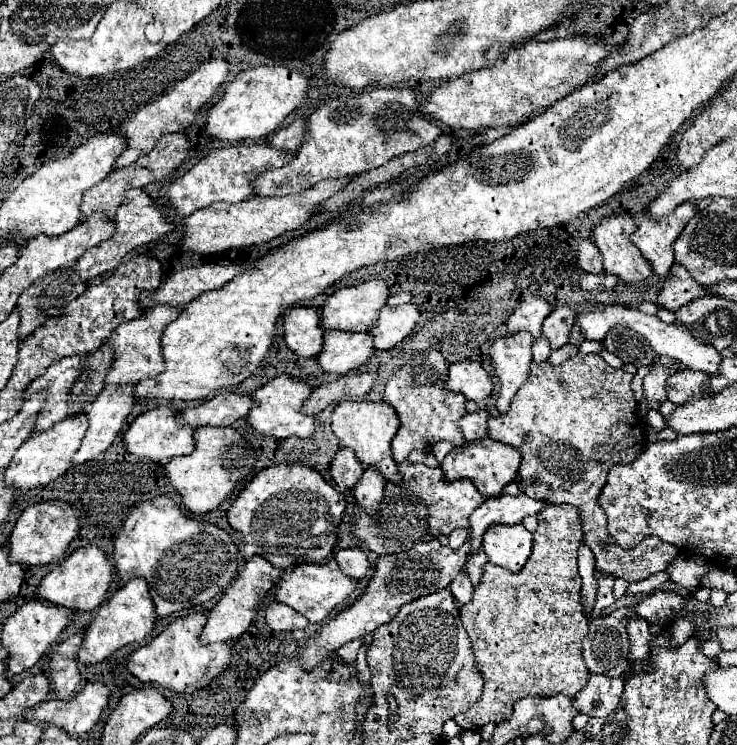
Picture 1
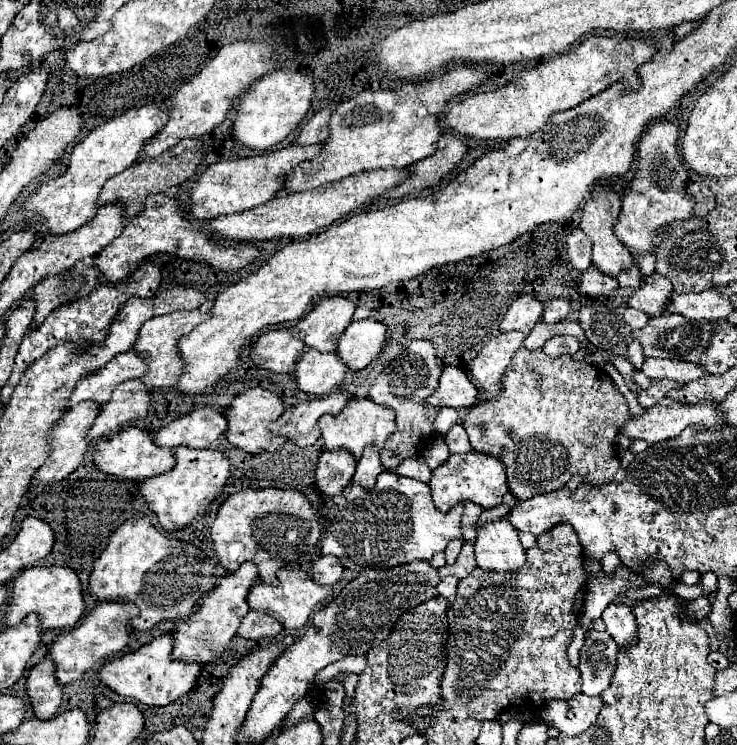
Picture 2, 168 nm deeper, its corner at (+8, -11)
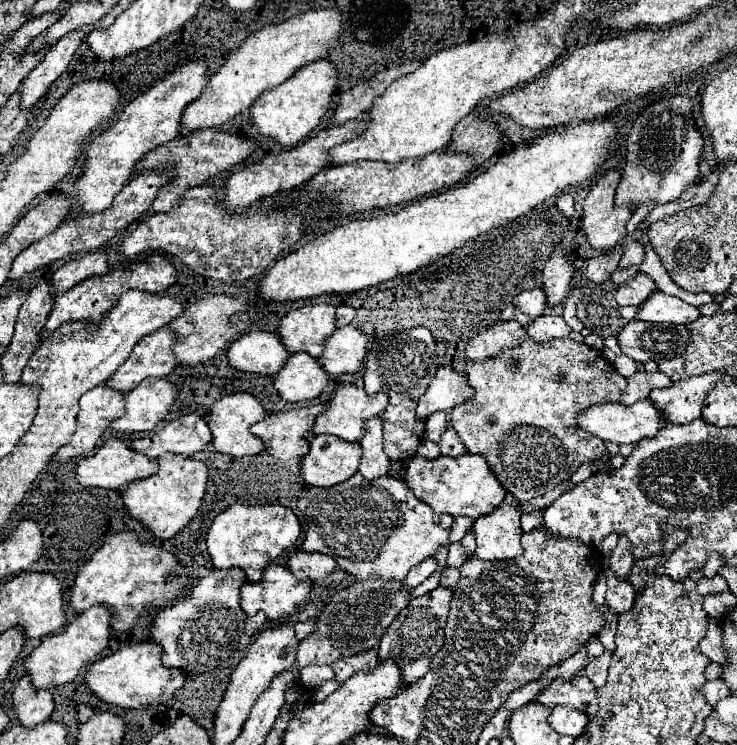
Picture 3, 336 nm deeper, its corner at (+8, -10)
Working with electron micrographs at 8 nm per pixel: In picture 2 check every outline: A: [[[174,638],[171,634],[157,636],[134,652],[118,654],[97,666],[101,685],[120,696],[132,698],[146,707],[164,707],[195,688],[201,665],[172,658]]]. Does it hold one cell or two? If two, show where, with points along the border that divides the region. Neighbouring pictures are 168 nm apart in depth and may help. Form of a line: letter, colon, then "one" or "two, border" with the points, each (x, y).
A: one

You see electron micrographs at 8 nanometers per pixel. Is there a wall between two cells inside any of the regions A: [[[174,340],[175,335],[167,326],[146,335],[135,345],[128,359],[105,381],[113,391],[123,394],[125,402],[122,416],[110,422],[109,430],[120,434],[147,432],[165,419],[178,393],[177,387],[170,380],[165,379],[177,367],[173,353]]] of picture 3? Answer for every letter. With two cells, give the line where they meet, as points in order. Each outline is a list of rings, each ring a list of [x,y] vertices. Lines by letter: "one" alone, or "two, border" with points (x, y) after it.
A: two, border (164, 378), (146, 378), (123, 394)

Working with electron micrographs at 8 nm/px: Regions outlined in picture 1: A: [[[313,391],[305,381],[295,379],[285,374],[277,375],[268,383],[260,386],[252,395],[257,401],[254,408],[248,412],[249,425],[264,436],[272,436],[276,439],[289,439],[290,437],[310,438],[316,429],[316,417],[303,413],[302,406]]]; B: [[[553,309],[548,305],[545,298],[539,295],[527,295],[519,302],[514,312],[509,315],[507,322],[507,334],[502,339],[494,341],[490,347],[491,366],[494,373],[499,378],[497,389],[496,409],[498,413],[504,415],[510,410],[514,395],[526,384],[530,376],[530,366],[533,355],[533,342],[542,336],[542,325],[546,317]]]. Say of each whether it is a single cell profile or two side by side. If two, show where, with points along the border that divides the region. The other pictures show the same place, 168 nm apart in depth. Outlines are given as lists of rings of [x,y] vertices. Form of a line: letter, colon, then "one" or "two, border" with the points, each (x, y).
A: one
B: two, border (507, 334), (526, 331), (534, 340)

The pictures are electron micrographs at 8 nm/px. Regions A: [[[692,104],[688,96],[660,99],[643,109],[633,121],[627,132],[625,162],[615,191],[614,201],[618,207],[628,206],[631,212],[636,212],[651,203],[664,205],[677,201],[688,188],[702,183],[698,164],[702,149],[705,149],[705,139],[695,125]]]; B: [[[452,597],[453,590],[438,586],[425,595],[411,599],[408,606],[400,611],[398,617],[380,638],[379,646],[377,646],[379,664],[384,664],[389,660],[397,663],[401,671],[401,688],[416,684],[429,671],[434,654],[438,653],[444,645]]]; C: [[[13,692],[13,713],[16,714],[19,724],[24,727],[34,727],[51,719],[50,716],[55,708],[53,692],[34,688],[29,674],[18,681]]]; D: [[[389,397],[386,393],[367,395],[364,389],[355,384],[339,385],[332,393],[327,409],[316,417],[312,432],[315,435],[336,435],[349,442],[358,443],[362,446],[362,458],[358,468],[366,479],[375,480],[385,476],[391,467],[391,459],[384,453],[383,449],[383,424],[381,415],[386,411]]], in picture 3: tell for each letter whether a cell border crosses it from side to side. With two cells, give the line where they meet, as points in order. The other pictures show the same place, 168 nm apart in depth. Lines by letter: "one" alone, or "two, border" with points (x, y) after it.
A: one
B: one
C: one
D: two, border (380, 416), (373, 416), (365, 423), (364, 433), (360, 441)

